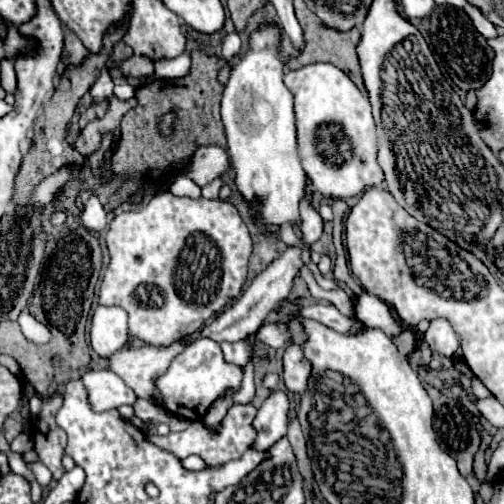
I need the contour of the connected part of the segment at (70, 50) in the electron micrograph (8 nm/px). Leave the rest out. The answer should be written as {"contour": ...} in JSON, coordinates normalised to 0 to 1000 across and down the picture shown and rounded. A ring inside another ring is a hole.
{"contour":[[[127,54],[127,101],[115,125],[115,149],[123,149],[123,141],[135,129],[155,129],[163,125],[163,117],[175,109],[175,97],[163,89],[163,81],[155,81],[155,73],[147,73],[147,65],[139,65],[139,58]]]}

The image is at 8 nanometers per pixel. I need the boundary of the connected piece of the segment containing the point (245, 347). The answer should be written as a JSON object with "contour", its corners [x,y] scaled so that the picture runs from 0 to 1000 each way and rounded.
{"contour":[[[468,677],[468,681],[440,681],[440,696],[444,696],[444,712],[452,720],[476,724],[484,728],[496,712],[508,708],[508,685],[496,685],[492,677]]]}

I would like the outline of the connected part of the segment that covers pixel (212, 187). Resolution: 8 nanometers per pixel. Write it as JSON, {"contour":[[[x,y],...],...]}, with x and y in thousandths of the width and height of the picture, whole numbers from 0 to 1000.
{"contour":[[[437,351],[425,355],[421,363],[413,363],[413,367],[401,371],[401,391],[405,395],[429,395],[433,383],[437,383],[437,375],[440,375],[440,367],[444,367],[444,359]]]}

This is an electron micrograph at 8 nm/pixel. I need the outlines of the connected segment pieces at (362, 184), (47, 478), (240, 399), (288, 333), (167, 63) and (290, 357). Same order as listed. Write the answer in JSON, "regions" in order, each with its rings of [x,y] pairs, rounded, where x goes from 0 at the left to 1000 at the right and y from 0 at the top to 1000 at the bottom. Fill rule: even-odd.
{"regions":[[[[619,125],[579,137],[563,165],[583,188],[591,304],[619,371],[643,391],[694,395],[762,359],[750,327],[750,268],[734,200],[694,161],[694,153],[655,125]],[[687,300],[687,304],[679,304]]],[[[63,915],[60,919],[60,935],[71,942],[71,950],[75,950],[75,958],[87,966],[87,962],[95,962],[99,954],[103,954],[103,938],[99,938],[99,931],[91,927],[91,923],[83,923],[79,915]]],[[[500,720],[484,728],[488,744],[480,756],[480,772],[472,780],[460,784],[460,800],[496,800],[504,792],[504,736],[500,736]]],[[[579,633],[575,645],[571,641],[532,641],[532,645],[520,645],[512,653],[512,665],[496,665],[492,677],[496,681],[512,681],[520,677],[524,685],[532,688],[563,688],[571,669],[595,669],[599,665],[599,645],[591,641],[591,633]]],[[[361,105],[345,117],[306,121],[306,153],[310,157],[357,157],[377,145],[377,109]]],[[[579,681],[579,685],[563,696],[560,720],[563,720],[560,756],[563,756],[567,772],[579,776],[579,780],[603,780],[619,728],[615,728],[615,720],[607,716],[607,708],[599,704],[599,685],[595,685],[595,681]]]]}

